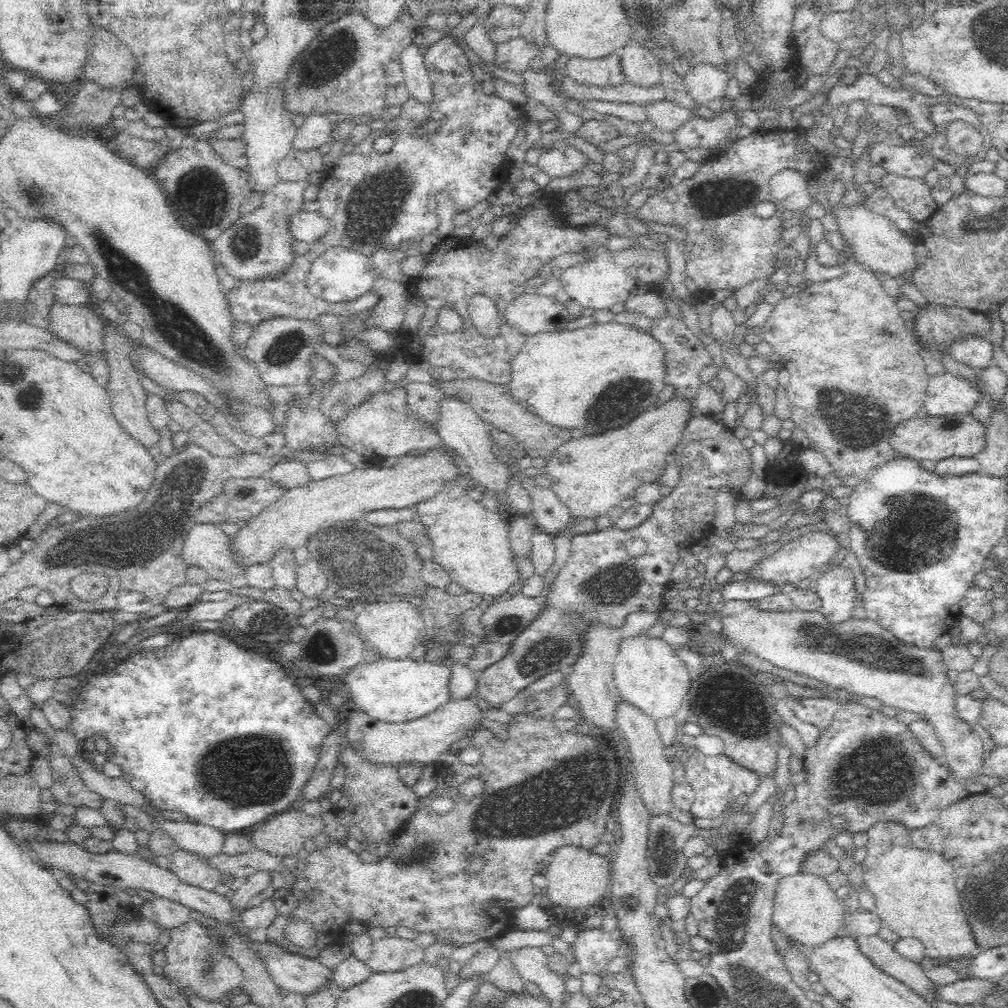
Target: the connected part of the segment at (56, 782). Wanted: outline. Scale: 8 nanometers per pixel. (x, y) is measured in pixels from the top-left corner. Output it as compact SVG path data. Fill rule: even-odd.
M44 736L44 744L48 750L48 762L52 768L52 798L56 805L74 806L78 811L83 808L100 811L102 797L88 788L78 776L73 766L70 766L69 758L58 745L58 741Z

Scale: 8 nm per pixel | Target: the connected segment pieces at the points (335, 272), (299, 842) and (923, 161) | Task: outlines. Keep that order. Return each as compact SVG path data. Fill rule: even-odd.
M332 246L324 250L310 263L305 283L314 297L320 297L331 303L354 300L371 292L374 280L379 277L378 270L372 266L371 256L361 254L351 247Z
M296 806L255 824L248 835L254 847L284 858L296 856L306 840L315 838L323 830L320 812L308 816Z
M872 140L867 144L866 152L872 165L881 166L886 174L902 178L924 180L926 172L934 167L936 161L918 143L896 146L888 145L887 140Z

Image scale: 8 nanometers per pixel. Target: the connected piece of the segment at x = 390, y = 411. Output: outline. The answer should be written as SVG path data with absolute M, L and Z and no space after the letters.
M397 386L390 391L380 390L373 394L364 404L350 408L346 412L346 416L338 420L334 426L339 443L366 459L374 455L384 458L393 456L399 459L408 454L445 448L445 450L449 450L449 455L462 477L465 479L468 477L468 465L464 461L464 457L454 449L448 448L436 431L430 430L421 422L417 422L417 418L408 417L408 414L405 413L405 389L402 386Z

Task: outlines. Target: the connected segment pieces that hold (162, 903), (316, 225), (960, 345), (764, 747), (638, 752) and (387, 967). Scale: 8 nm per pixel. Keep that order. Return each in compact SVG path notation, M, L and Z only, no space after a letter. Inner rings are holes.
M154 895L152 900L144 900L144 904L136 909L138 914L156 921L162 930L188 922L191 919L190 911L183 904L158 895Z
M302 210L290 216L287 229L296 241L312 244L314 240L322 238L328 230L329 222L319 213Z
M962 335L954 339L948 350L952 358L975 369L985 369L994 364L991 341L978 335Z
M720 660L714 664L703 668L690 684L690 715L694 716L694 722L703 733L722 740L723 752L734 763L754 771L759 778L772 776L777 768L777 746L781 739L779 730L783 721L775 709L772 710L774 702L768 688L750 680L754 676L744 672L745 667L736 660Z
M619 700L618 708L616 708L616 723L624 740L626 740L626 744L628 744L626 748L634 765L636 787L640 789L640 795L642 795L649 815L675 815L678 810L672 800L671 790L676 786L672 781L672 773L678 756L666 756L656 722L634 706Z
M385 936L372 944L372 956L365 964L370 972L401 971L423 962L425 950L412 939Z

